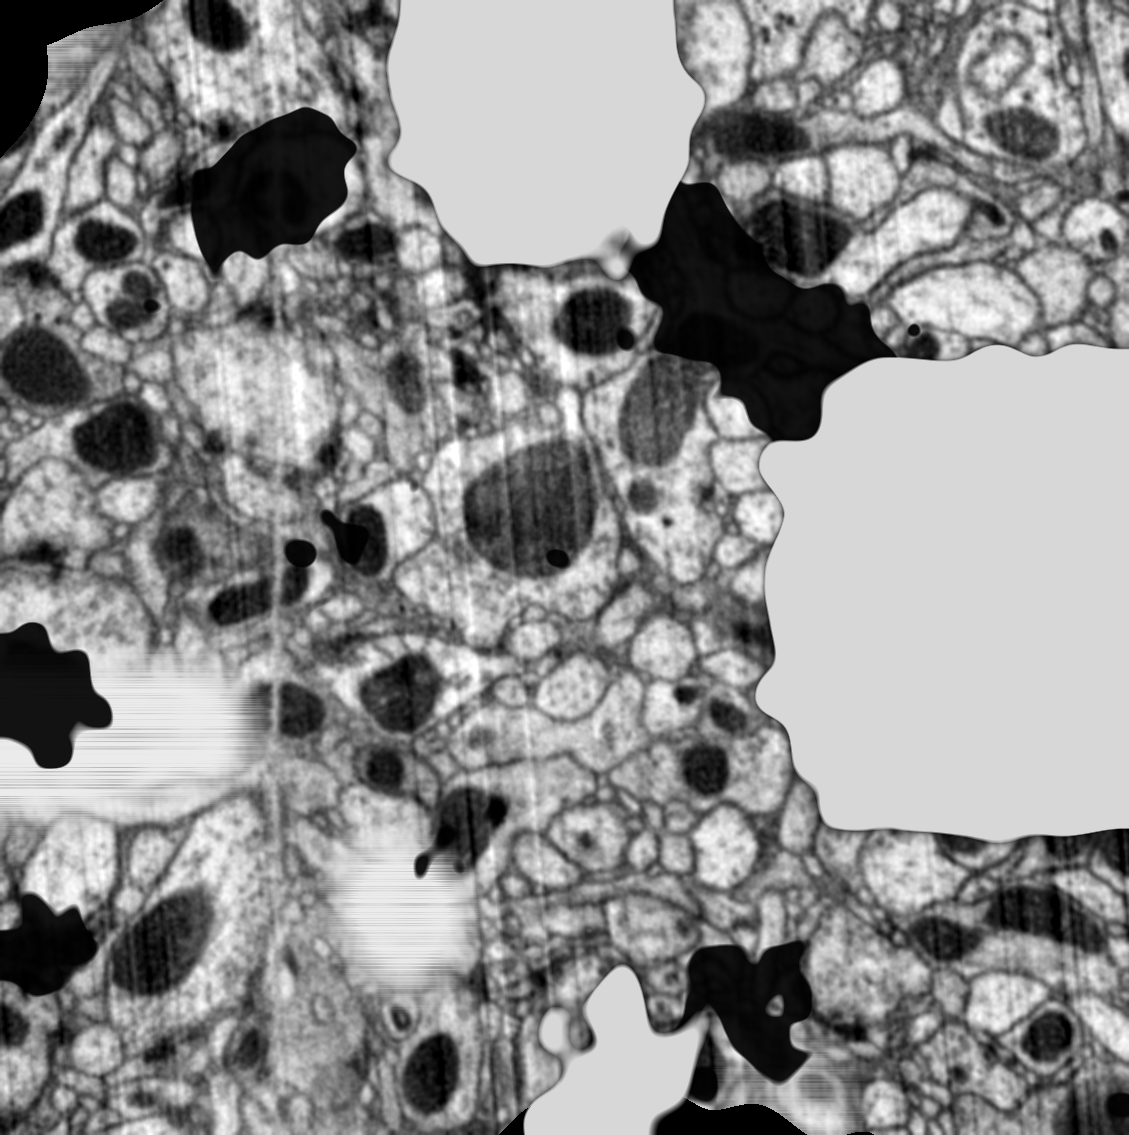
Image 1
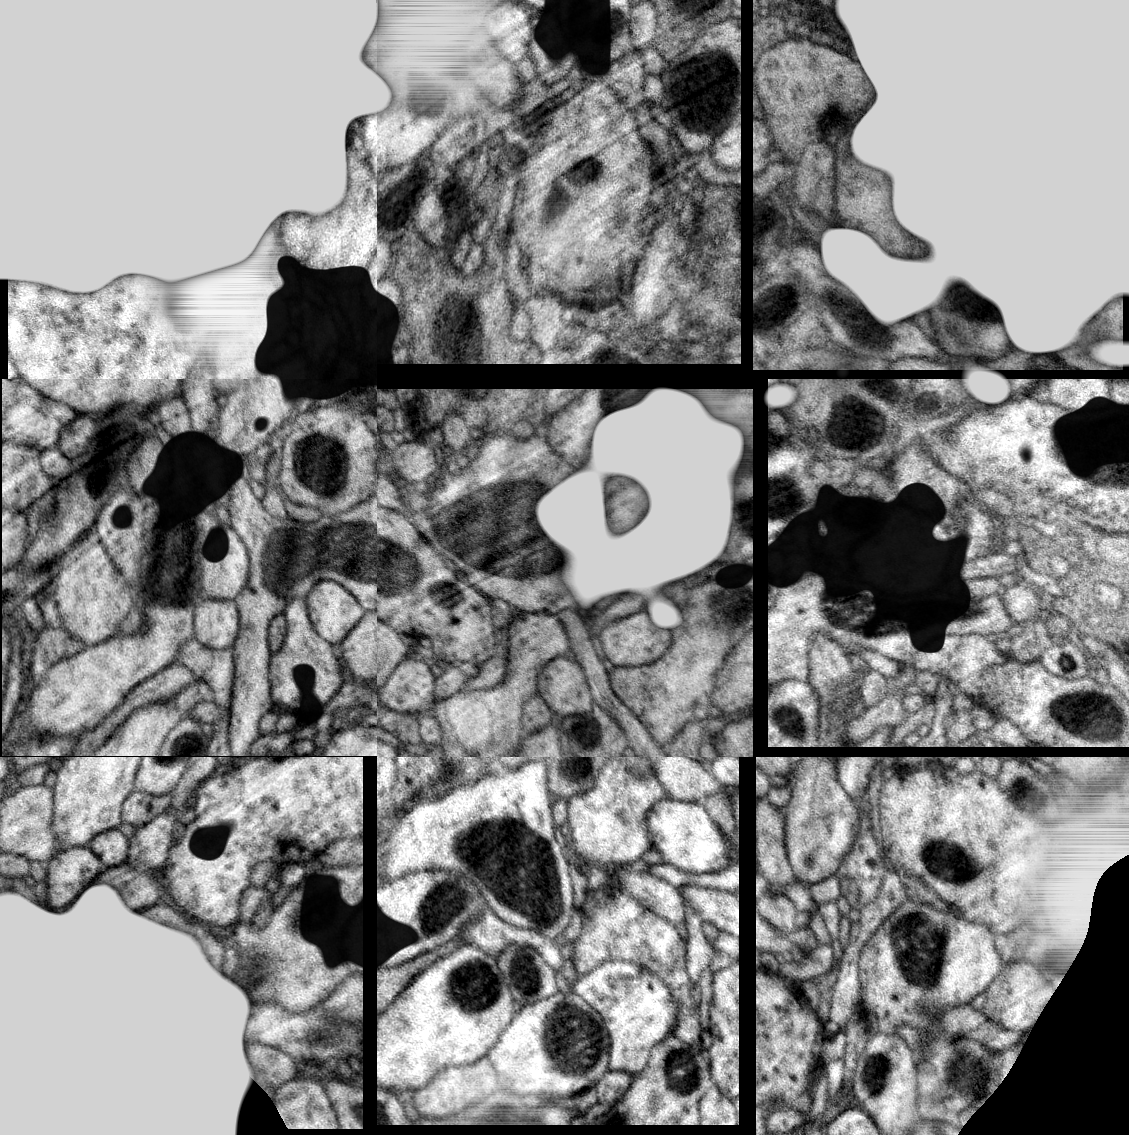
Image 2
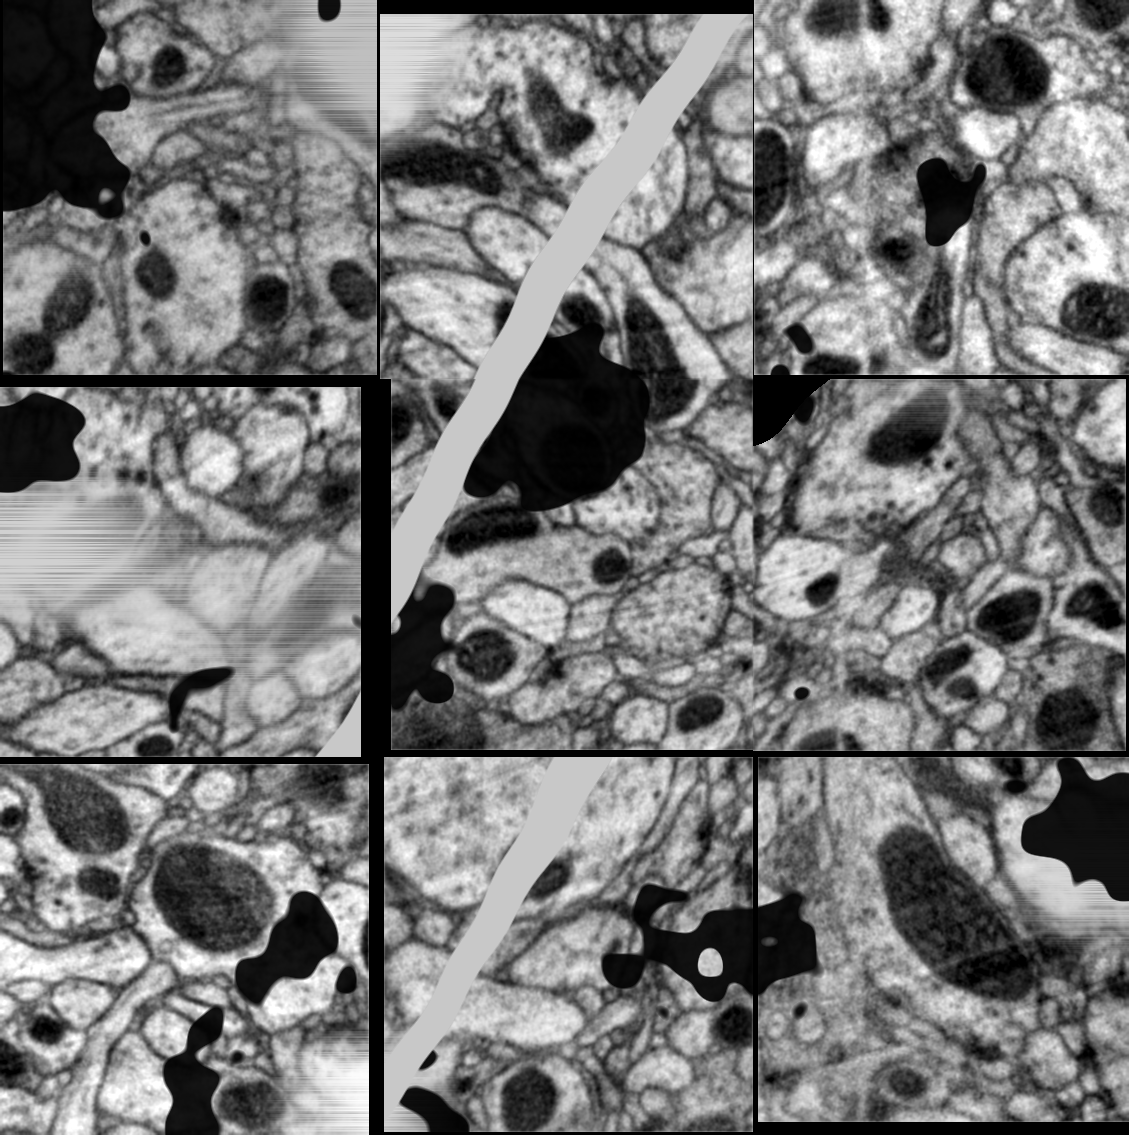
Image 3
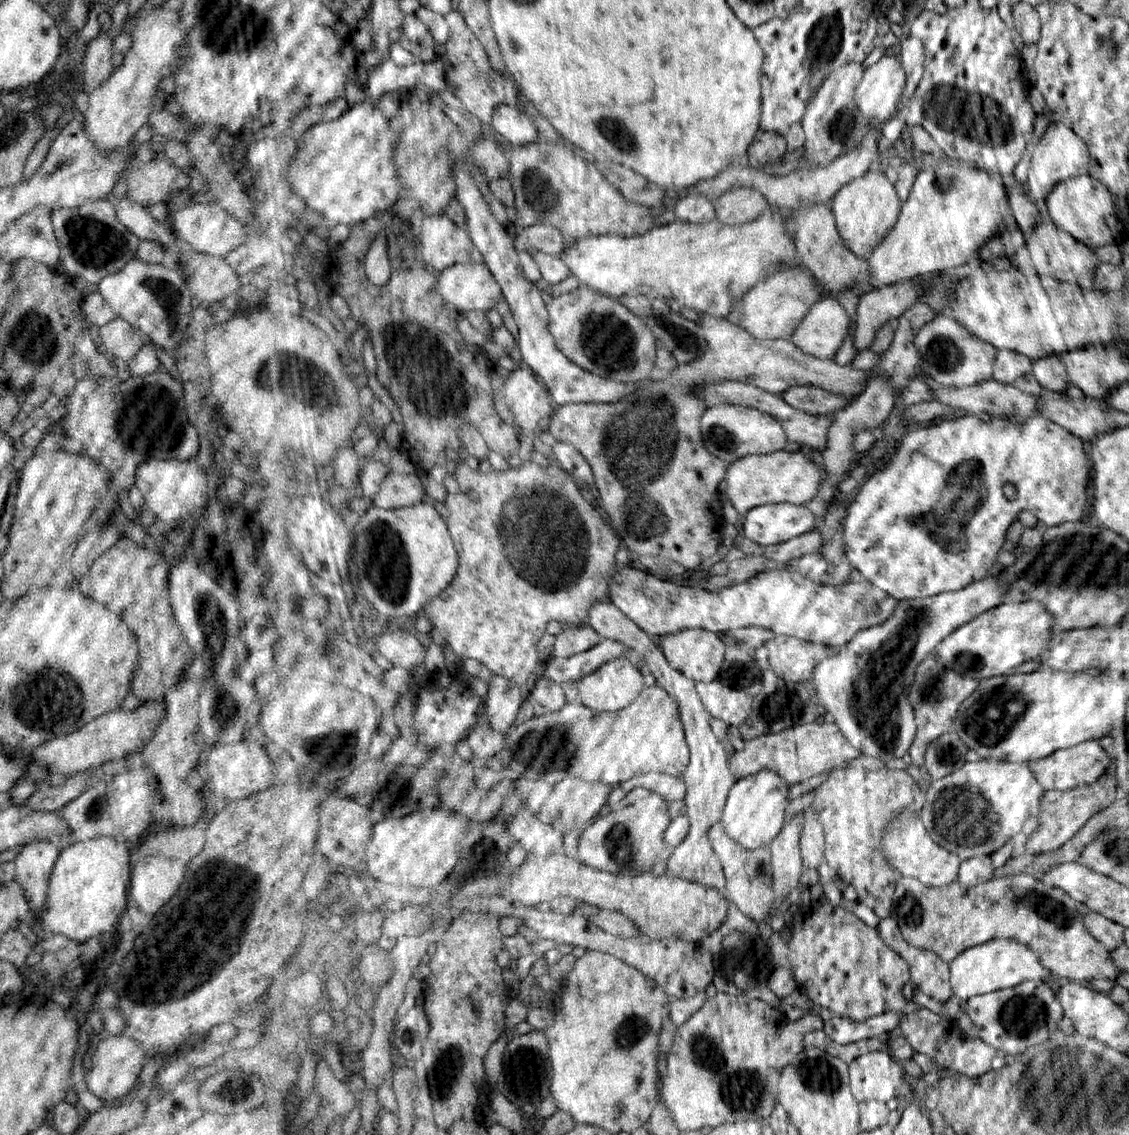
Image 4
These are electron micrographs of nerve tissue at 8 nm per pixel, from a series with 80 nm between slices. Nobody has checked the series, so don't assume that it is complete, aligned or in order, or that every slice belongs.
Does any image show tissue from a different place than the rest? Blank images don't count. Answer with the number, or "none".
none

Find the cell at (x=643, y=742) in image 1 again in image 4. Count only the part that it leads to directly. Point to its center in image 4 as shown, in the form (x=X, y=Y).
(x=647, y=738)

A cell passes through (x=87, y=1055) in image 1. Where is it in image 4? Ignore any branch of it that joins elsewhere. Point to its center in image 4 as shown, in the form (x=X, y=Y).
(x=115, y=1066)

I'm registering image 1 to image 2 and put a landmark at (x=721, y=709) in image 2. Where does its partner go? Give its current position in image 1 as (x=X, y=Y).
(x=593, y=788)

